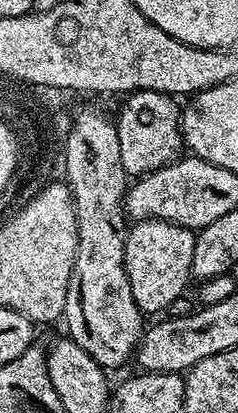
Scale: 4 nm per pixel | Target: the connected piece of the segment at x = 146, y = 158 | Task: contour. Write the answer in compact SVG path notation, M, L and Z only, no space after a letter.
M132 92L125 100L126 105L116 115L116 123L120 138L120 162L124 162L127 177L147 176L165 164L173 164L184 148L179 101L162 92Z

